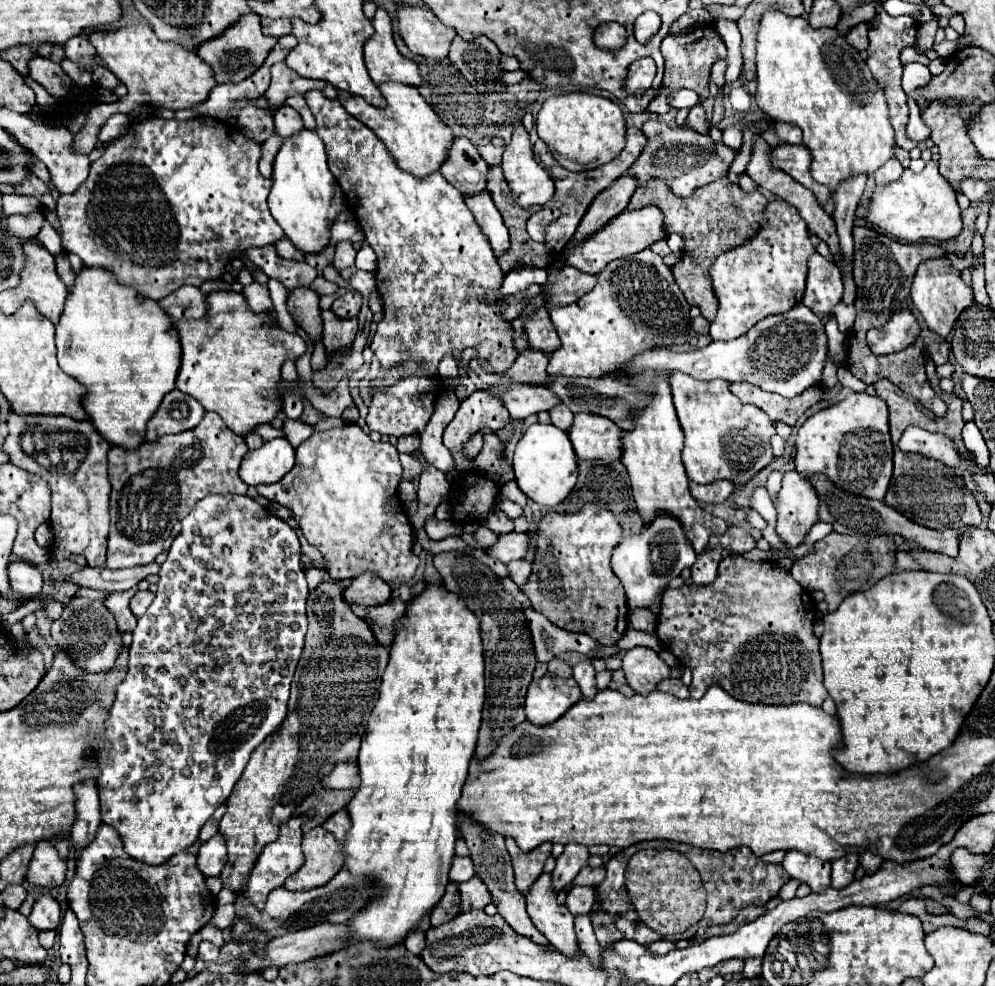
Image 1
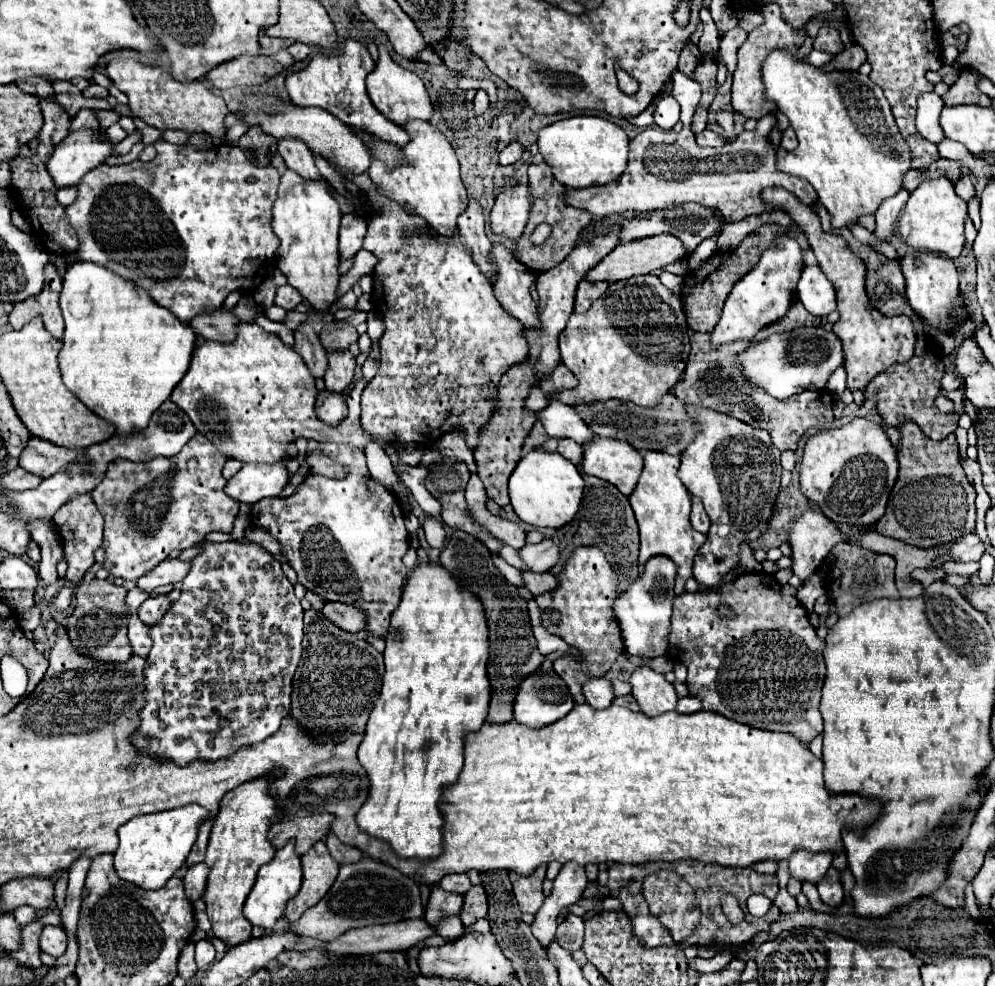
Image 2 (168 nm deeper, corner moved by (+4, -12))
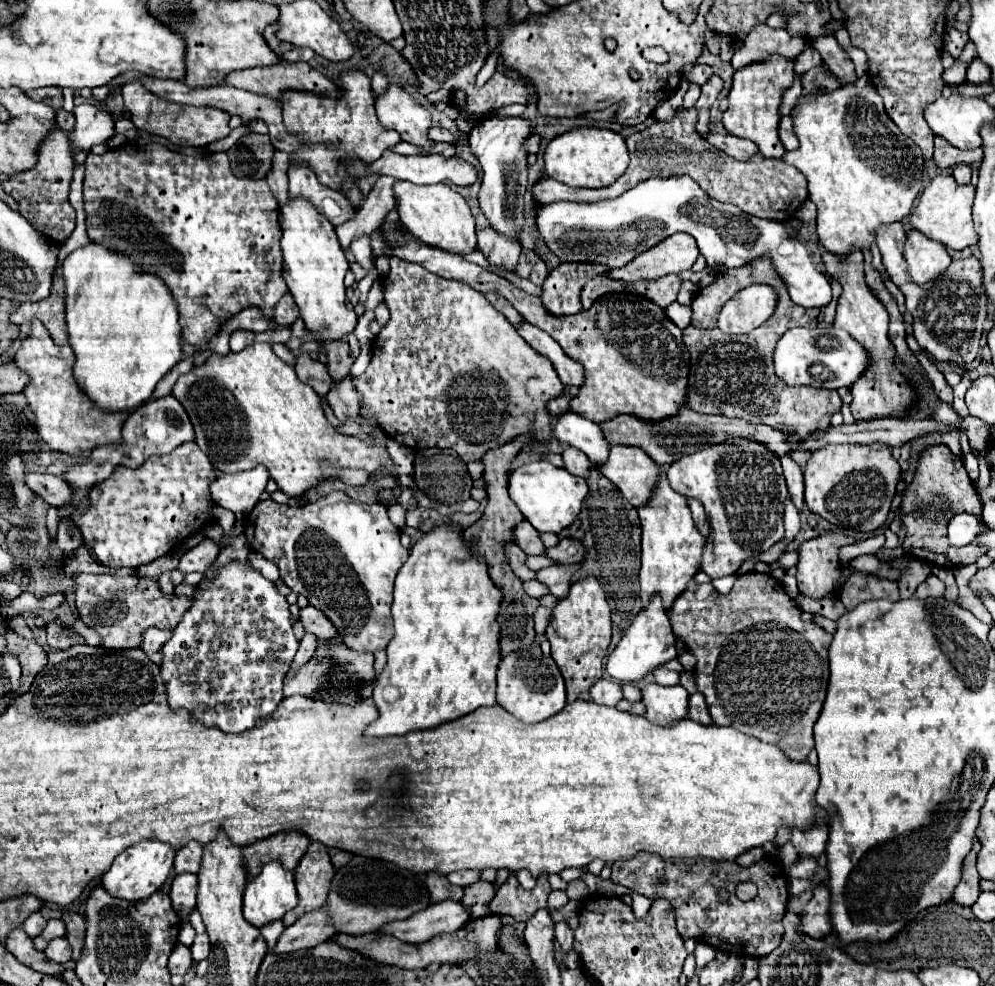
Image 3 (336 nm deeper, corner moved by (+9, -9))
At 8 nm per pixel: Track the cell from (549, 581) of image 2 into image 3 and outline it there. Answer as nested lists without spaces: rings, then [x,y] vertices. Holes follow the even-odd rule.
[[[555,565],[555,567],[547,567],[537,571],[537,581],[545,583],[551,591],[551,595],[555,595],[557,599],[563,599],[569,595],[569,587],[571,587],[571,577],[573,573],[579,569],[581,565]]]

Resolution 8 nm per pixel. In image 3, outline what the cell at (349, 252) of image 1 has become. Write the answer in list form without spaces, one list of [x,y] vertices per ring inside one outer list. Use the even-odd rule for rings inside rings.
[[[381,175],[375,183],[375,187],[371,189],[369,197],[365,199],[361,211],[357,211],[353,221],[347,221],[345,225],[337,227],[337,237],[343,249],[347,249],[353,241],[353,237],[363,235],[363,233],[373,233],[375,229],[379,229],[379,225],[383,223],[385,215],[395,207],[395,197],[393,197],[393,177]]]

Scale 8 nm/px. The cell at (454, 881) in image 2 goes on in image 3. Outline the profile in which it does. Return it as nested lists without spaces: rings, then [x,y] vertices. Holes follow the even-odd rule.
[[[461,869],[461,871],[453,871],[447,875],[451,883],[455,885],[461,885],[461,887],[467,887],[475,881],[479,881],[479,871],[471,871],[471,869]]]

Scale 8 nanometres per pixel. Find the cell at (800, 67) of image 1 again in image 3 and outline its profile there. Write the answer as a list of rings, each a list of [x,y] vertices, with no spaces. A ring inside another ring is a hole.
[[[861,77],[855,85],[839,87],[833,93],[799,97],[793,109],[793,121],[801,145],[795,151],[787,151],[783,159],[789,165],[795,165],[807,179],[809,199],[817,205],[819,243],[829,253],[845,257],[853,249],[869,249],[875,243],[875,233],[881,225],[903,221],[911,213],[915,199],[923,189],[923,155],[921,149],[889,119],[881,95],[869,77]]]

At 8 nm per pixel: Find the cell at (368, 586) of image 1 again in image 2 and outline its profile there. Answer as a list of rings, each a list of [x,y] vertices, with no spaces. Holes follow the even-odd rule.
[[[326,602],[322,612],[326,614],[326,618],[334,624],[338,624],[340,628],[356,634],[360,630],[366,628],[366,612],[362,608],[356,608],[352,604],[344,604],[344,602]]]

